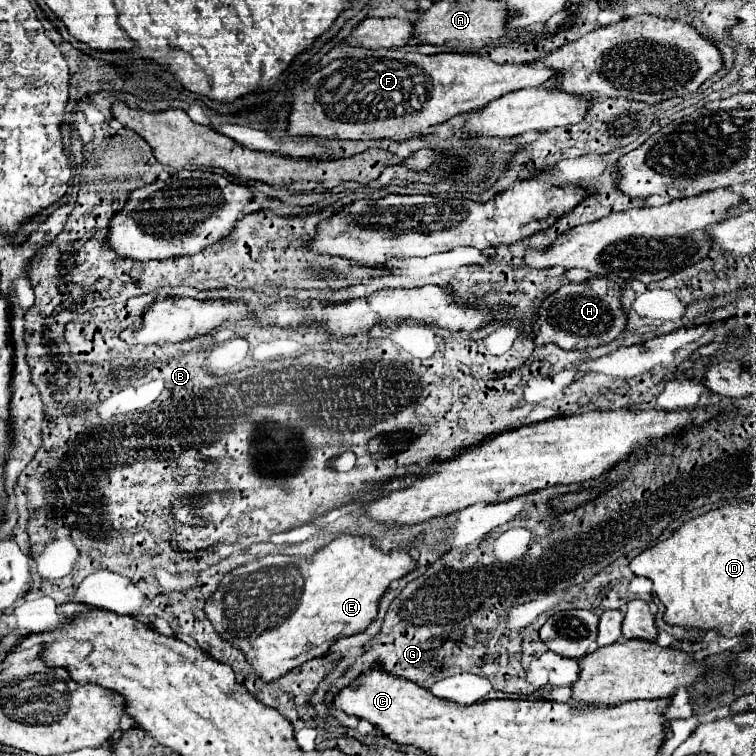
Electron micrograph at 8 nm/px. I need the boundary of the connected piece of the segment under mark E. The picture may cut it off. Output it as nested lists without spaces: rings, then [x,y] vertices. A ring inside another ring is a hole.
[[[338,536],[308,558],[276,554],[228,572],[218,584],[218,590],[206,600],[204,612],[220,638],[244,652],[256,676],[262,682],[272,682],[306,660],[326,654],[334,640],[366,630],[378,614],[378,600],[384,590],[414,568],[416,560],[404,550],[384,554],[372,546],[370,538]]]

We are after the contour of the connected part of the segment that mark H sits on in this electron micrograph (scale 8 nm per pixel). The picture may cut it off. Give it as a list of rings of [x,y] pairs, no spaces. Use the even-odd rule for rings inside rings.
[[[604,276],[588,278],[586,282],[562,284],[556,292],[544,298],[542,324],[534,328],[534,346],[556,344],[564,350],[582,350],[612,342],[628,324],[628,314],[622,308],[622,288]]]

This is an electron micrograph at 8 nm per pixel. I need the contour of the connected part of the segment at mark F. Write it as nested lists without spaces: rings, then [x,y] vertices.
[[[364,50],[358,56],[332,60],[322,70],[310,74],[292,90],[288,116],[290,136],[318,136],[334,140],[380,140],[402,136],[424,136],[428,126],[442,124],[458,114],[484,108],[490,100],[522,88],[538,88],[550,80],[552,70],[532,64],[496,64],[480,54],[418,54],[398,50]]]

